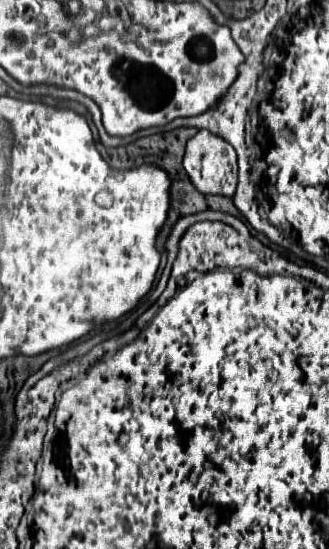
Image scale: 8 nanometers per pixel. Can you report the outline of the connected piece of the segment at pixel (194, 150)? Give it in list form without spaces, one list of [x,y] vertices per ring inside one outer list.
[[[199,130],[187,142],[183,168],[187,170],[189,178],[195,182],[199,192],[233,196],[235,186],[237,186],[237,154],[235,154],[235,148],[227,140],[217,138],[217,134],[209,132],[209,130]]]

